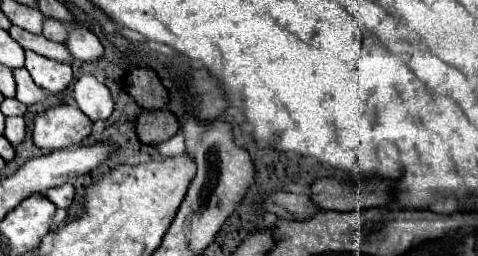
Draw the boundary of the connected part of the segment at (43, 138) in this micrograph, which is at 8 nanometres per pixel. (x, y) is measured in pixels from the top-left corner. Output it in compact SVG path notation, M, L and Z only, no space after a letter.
M59 104L35 118L33 144L43 150L59 150L83 142L91 134L93 122L77 108Z

